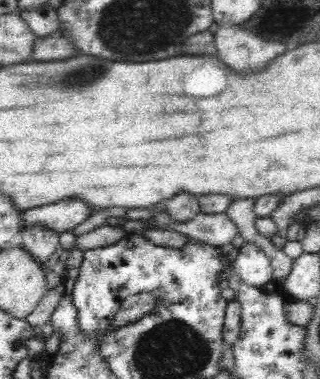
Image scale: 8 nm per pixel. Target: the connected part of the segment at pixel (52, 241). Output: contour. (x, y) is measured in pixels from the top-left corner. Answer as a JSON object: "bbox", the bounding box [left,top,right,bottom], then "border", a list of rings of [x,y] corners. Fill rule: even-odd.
{"bbox":[17,226,59,267],"border":[[[29,226],[19,233],[17,242],[21,243],[21,248],[31,254],[31,259],[45,267],[50,255],[59,246],[59,234],[41,228],[41,226]]]}

